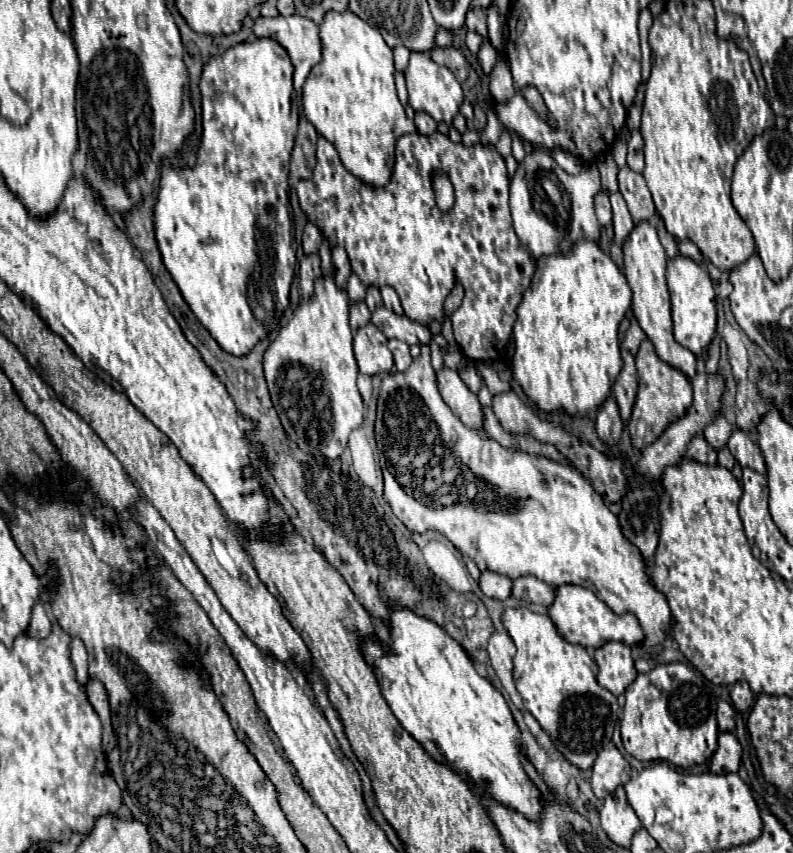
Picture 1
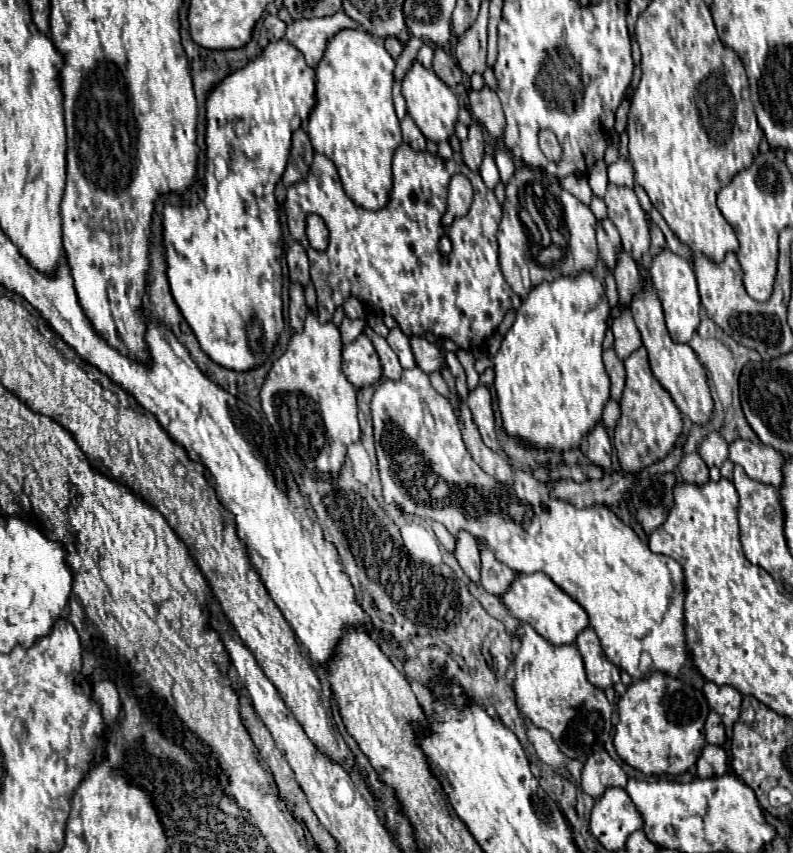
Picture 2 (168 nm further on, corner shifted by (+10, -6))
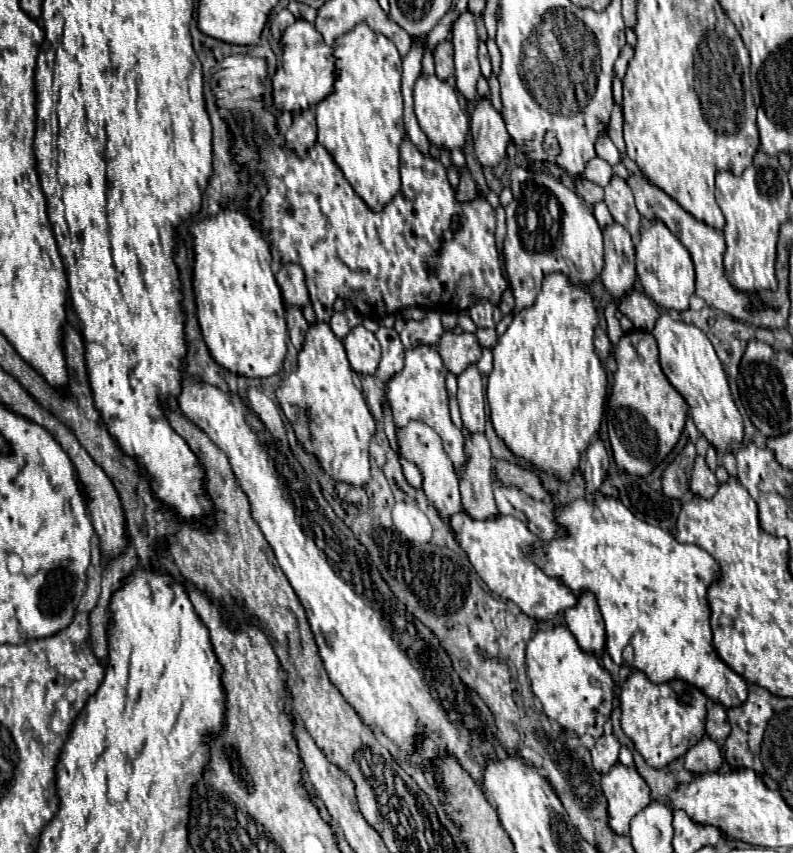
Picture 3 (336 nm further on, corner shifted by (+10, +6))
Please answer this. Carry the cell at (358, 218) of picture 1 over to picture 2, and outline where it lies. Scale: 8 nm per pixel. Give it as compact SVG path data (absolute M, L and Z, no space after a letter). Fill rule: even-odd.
M402 143L402 145L396 149L396 153L394 153L394 159L392 159L392 173L394 173L394 187L392 187L392 193L390 193L390 203L388 203L384 209L380 209L380 211L368 211L368 209L356 207L356 205L346 197L344 189L342 189L342 183L340 183L340 177L338 177L338 171L334 169L334 163L332 163L326 155L320 155L320 153L314 155L314 163L312 163L312 167L310 167L310 175L308 175L306 179L302 179L300 183L290 185L290 189L288 189L288 193L286 193L284 211L286 211L286 217L288 217L288 229L290 229L290 235L306 249L306 255L308 255L308 259L310 259L310 277L312 277L312 283L314 283L314 289L316 289L316 295L318 295L318 319L320 319L320 323L332 321L332 315L334 315L336 307L340 307L348 297L358 297L368 309L382 311L384 315L394 317L394 319L398 321L402 333L406 333L408 337L412 337L412 335L422 335L422 333L426 333L426 331L432 331L436 337L448 337L448 339L456 341L462 349L468 349L468 351L472 351L472 349L482 349L482 347L486 345L486 341L494 335L494 331L498 329L498 325L502 323L506 311L518 309L518 305L522 303L520 297L518 297L518 295L510 289L510 285L504 281L504 275L502 275L500 265L498 265L496 231L498 231L498 223L500 223L500 217L502 217L502 207L498 205L494 193L484 185L484 181L482 181L482 177L480 177L478 173L470 171L466 165L456 165L452 159L450 159L450 161L442 161L438 155L430 155L428 151L424 151L424 153L422 153L422 151L412 151L410 145L406 145L406 143ZM456 173L462 173L462 175L466 175L466 177L470 179L472 189L474 189L474 199L472 199L470 211L468 211L464 217L456 217L450 227L444 227L444 225L442 225L442 217L444 217L446 207L448 207L448 205L446 205L448 183L450 183L450 177L456 175ZM312 213L320 215L320 217L324 219L326 227L328 227L328 233L330 233L330 235L328 235L328 249L326 249L326 251L316 251L314 247L310 247L310 243L308 243L308 239L306 239L306 217L312 215ZM442 235L446 235L446 237L450 239L450 243L452 243L452 251L450 251L450 255L448 255L446 261L444 261L444 257L442 257L442 253L440 253L440 249L438 249L438 241L440 241Z

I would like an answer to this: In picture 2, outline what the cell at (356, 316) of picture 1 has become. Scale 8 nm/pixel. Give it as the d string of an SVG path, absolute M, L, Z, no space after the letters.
M344 317L344 321L340 323L340 335L342 335L342 343L348 345L352 343L364 329L364 321L362 319L350 319L350 317Z

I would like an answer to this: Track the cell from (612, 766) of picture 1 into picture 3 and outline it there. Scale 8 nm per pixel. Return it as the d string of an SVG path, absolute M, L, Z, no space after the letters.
M602 735L596 739L596 747L592 749L592 765L600 775L606 775L618 763L620 743L614 735Z

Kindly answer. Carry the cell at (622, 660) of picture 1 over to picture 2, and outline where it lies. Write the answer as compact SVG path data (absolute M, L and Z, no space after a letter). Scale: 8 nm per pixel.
M586 627L584 631L578 633L576 637L576 647L582 655L582 661L584 661L584 667L586 667L586 675L588 675L588 681L600 689L606 689L610 685L616 685L620 681L620 671L616 665L612 665L606 655L604 655L604 649L600 645L600 639L598 635Z

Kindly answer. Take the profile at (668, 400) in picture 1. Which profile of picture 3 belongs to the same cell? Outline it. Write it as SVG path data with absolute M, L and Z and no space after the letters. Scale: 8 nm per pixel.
M648 331L624 333L616 345L618 371L608 401L608 435L614 461L630 475L648 475L678 443L686 423L688 405L684 397L670 385L658 363L658 347Z

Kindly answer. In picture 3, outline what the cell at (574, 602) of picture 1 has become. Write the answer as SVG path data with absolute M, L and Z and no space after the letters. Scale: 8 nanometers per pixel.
M458 513L452 517L452 529L456 531L456 541L466 551L470 563L482 581L490 587L490 591L506 601L514 601L524 615L534 617L540 623L548 623L578 603L570 589L548 577L538 565L528 559L528 551L540 543L522 521L504 515L488 521L474 521L466 513Z

